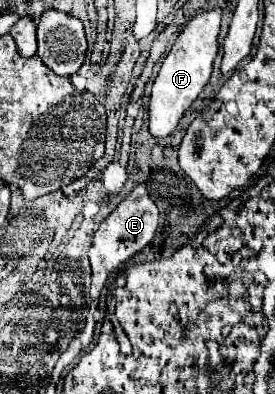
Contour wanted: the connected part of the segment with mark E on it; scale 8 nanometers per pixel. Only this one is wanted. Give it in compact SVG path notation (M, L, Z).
M137 185L115 209L113 213L99 225L91 239L91 247L87 251L89 263L91 263L91 273L93 281L97 285L105 285L109 275L119 269L127 259L131 259L135 253L139 253L143 247L147 247L157 231L157 219L159 211L153 199L147 193L145 185Z

